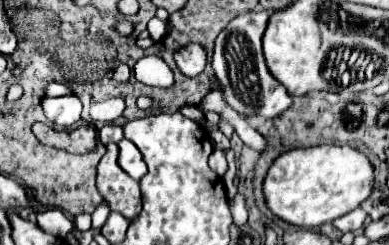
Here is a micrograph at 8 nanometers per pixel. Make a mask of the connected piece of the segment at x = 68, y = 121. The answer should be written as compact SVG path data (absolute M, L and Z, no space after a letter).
M75 95L43 99L45 117L63 129L73 127L81 119L81 109L83 109L83 105L81 105L79 97L75 97Z

